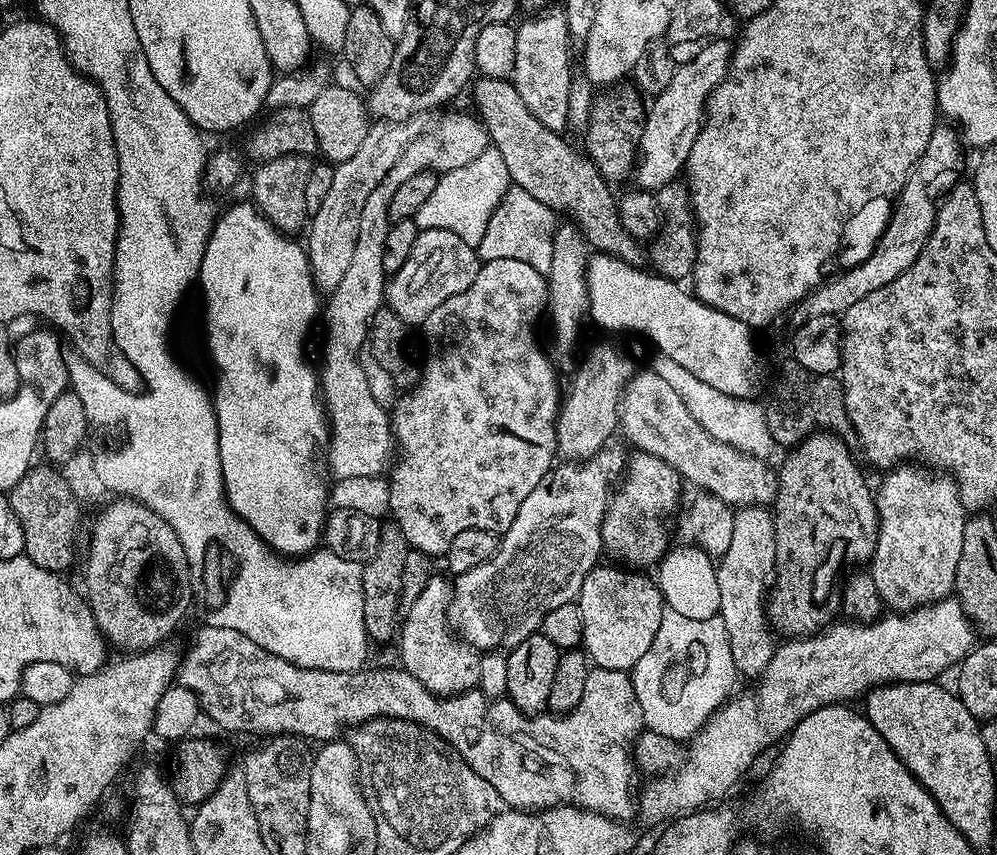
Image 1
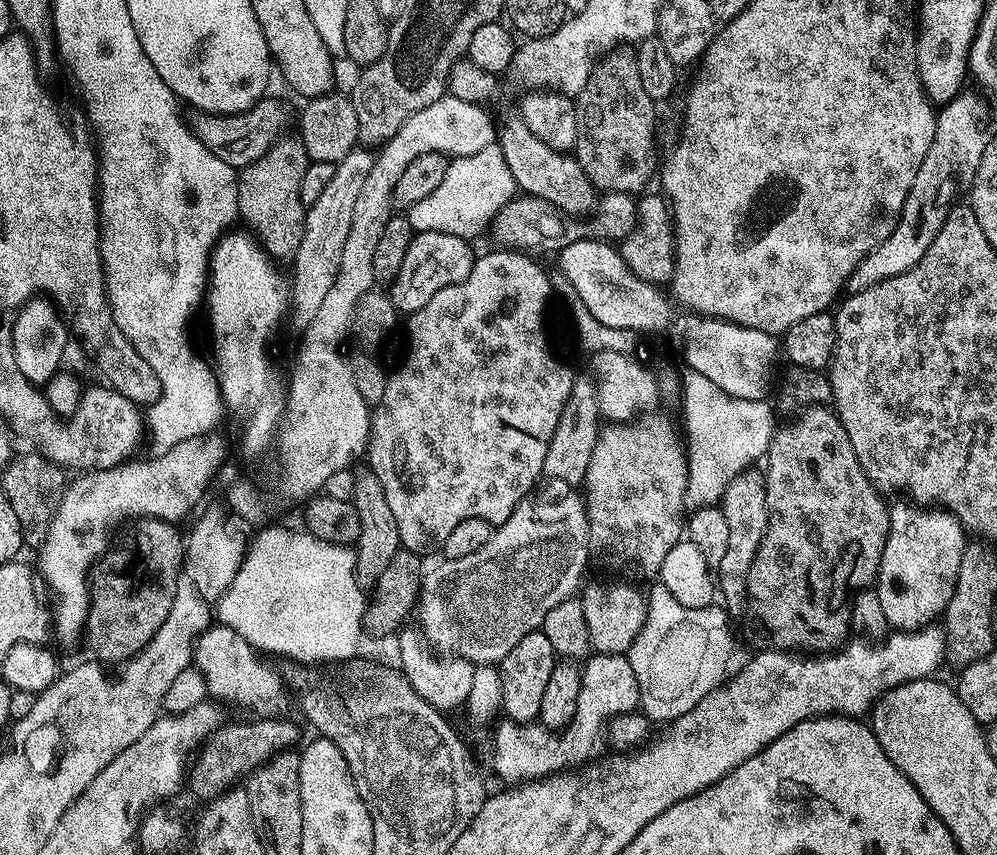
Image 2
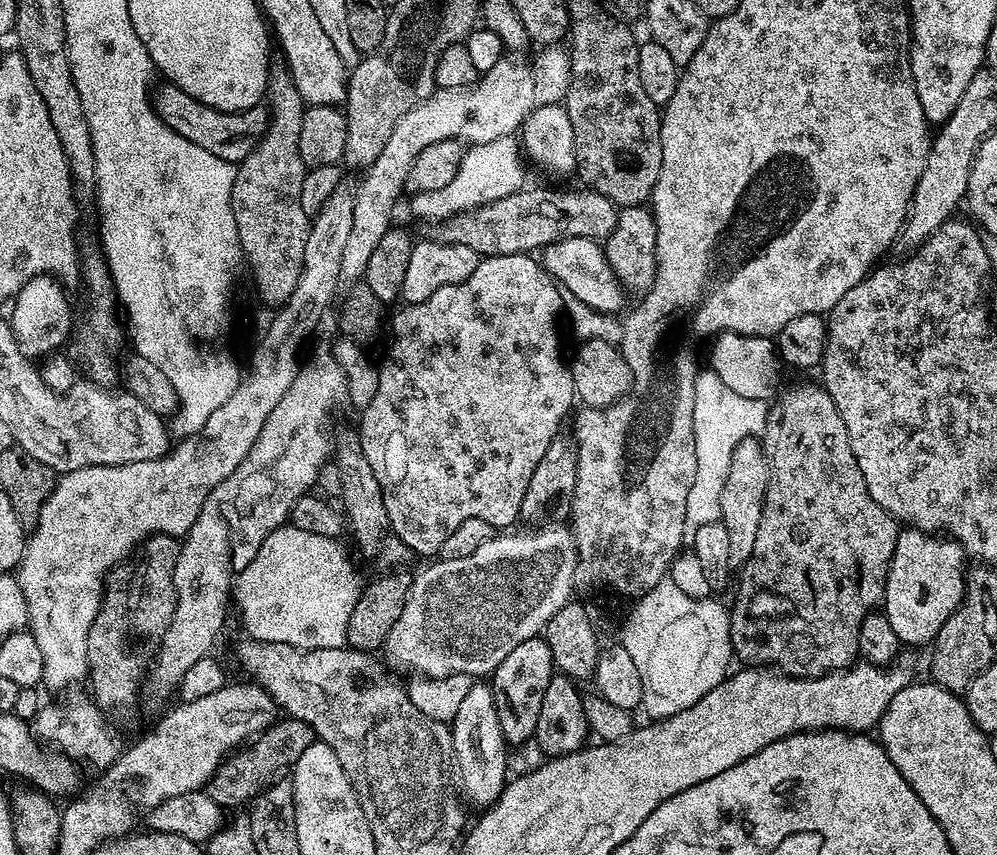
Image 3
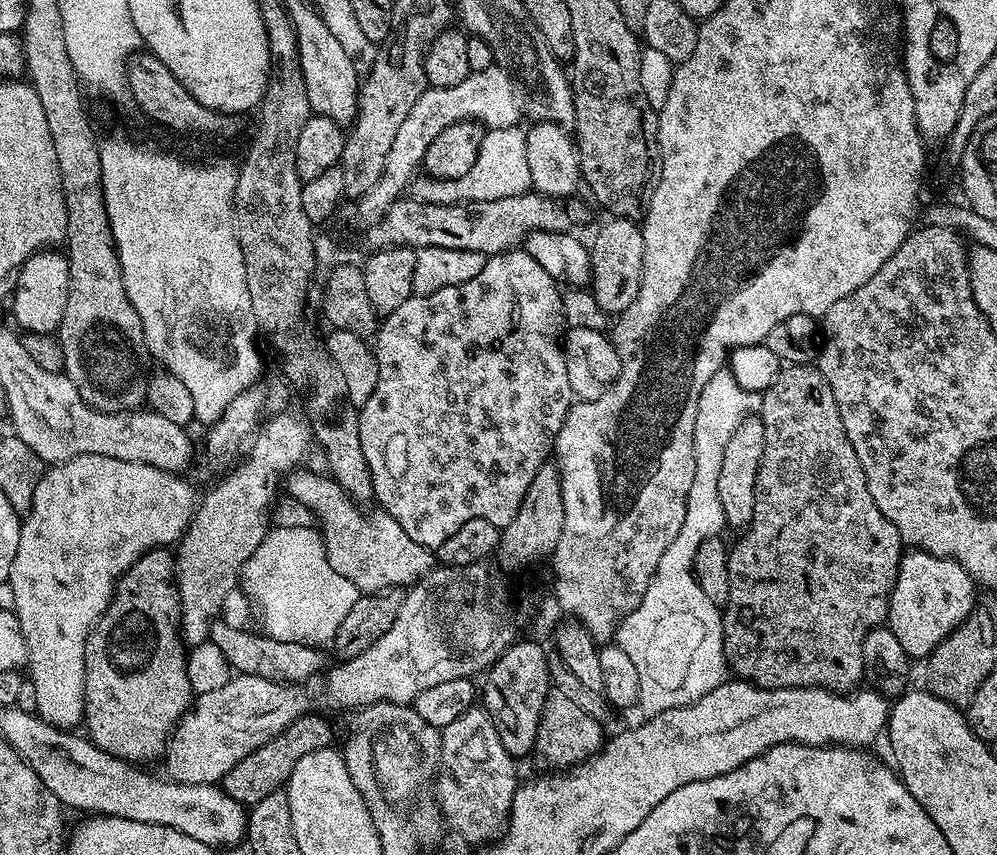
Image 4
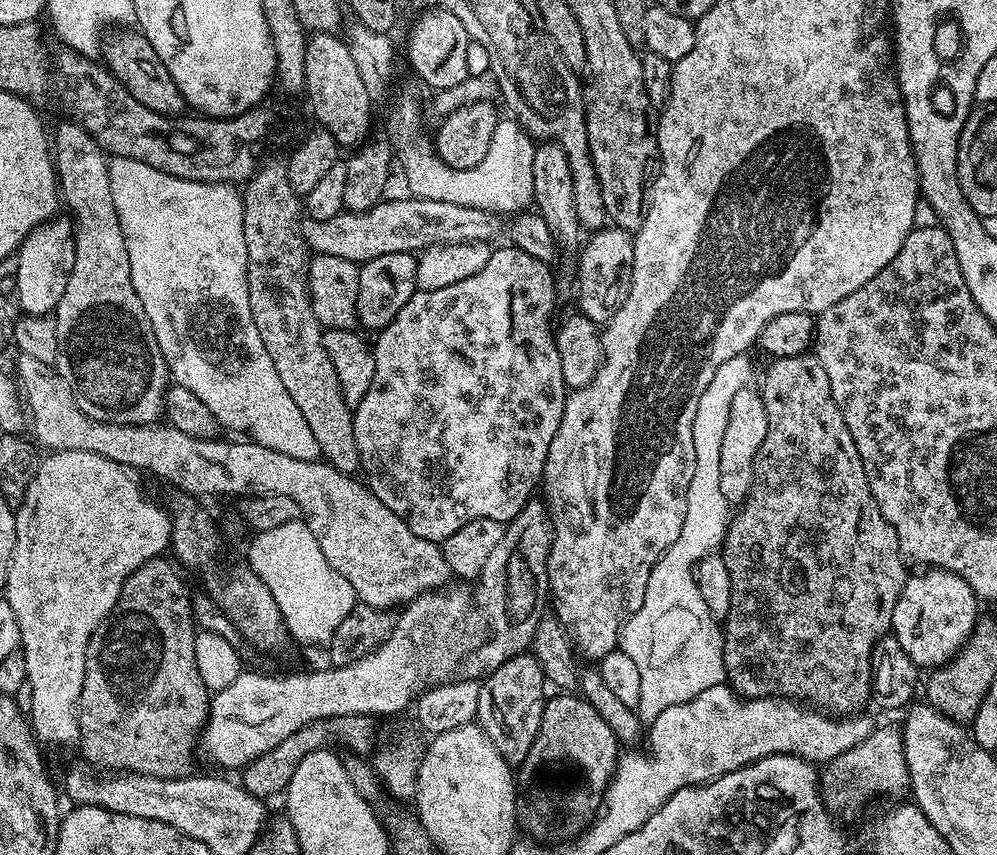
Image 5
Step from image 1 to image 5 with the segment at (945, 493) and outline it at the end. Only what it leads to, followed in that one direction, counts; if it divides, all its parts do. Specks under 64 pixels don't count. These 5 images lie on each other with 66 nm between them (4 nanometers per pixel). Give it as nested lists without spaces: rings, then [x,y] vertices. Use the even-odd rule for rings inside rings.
[[[929,567],[917,572],[920,572],[917,576],[916,573],[909,575],[894,606],[891,635],[902,642],[902,650],[910,654],[917,668],[931,670],[951,660],[968,641],[978,619],[978,597],[962,578],[958,578],[958,574]]]

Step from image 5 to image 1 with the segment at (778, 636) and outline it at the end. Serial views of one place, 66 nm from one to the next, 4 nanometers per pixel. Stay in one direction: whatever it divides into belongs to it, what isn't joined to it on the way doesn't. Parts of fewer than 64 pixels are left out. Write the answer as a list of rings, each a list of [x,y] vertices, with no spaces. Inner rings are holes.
[[[827,430],[813,432],[799,444],[791,449],[792,452],[784,460],[784,465],[778,468],[776,477],[776,498],[774,501],[774,519],[776,521],[776,571],[770,581],[770,587],[766,597],[766,611],[768,614],[768,623],[781,637],[799,638],[802,636],[811,636],[833,623],[840,606],[840,590],[842,587],[841,576],[845,570],[853,566],[864,566],[871,561],[874,554],[874,546],[878,538],[880,529],[880,519],[876,513],[876,498],[874,488],[864,481],[864,476],[860,473],[860,468],[856,465],[856,460],[852,457],[852,452],[843,444],[839,435],[833,434]]]

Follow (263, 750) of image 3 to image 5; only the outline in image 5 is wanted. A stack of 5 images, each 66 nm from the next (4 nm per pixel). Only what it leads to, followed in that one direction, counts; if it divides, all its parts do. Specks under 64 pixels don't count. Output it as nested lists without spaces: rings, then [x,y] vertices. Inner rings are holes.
[[[335,715],[334,718],[312,720],[301,730],[296,730],[290,737],[284,738],[273,750],[252,760],[241,773],[241,783],[247,791],[263,800],[279,791],[281,793],[287,789],[298,763],[314,750],[328,748],[338,743],[350,747],[348,749],[354,752],[366,751],[364,749],[374,736],[373,724],[375,724],[373,719],[366,715]]]

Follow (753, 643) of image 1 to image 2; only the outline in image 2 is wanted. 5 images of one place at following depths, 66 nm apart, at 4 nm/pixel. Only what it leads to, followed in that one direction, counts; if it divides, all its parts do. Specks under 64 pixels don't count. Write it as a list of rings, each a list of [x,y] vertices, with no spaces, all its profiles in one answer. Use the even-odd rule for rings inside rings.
[[[756,470],[739,472],[728,483],[722,497],[722,507],[726,514],[730,539],[726,555],[718,566],[718,592],[721,597],[724,595],[723,607],[732,618],[736,618],[739,612],[745,611],[748,602],[748,575],[768,525],[768,503],[766,502],[766,486],[764,485],[766,476],[763,471],[752,471]]]

